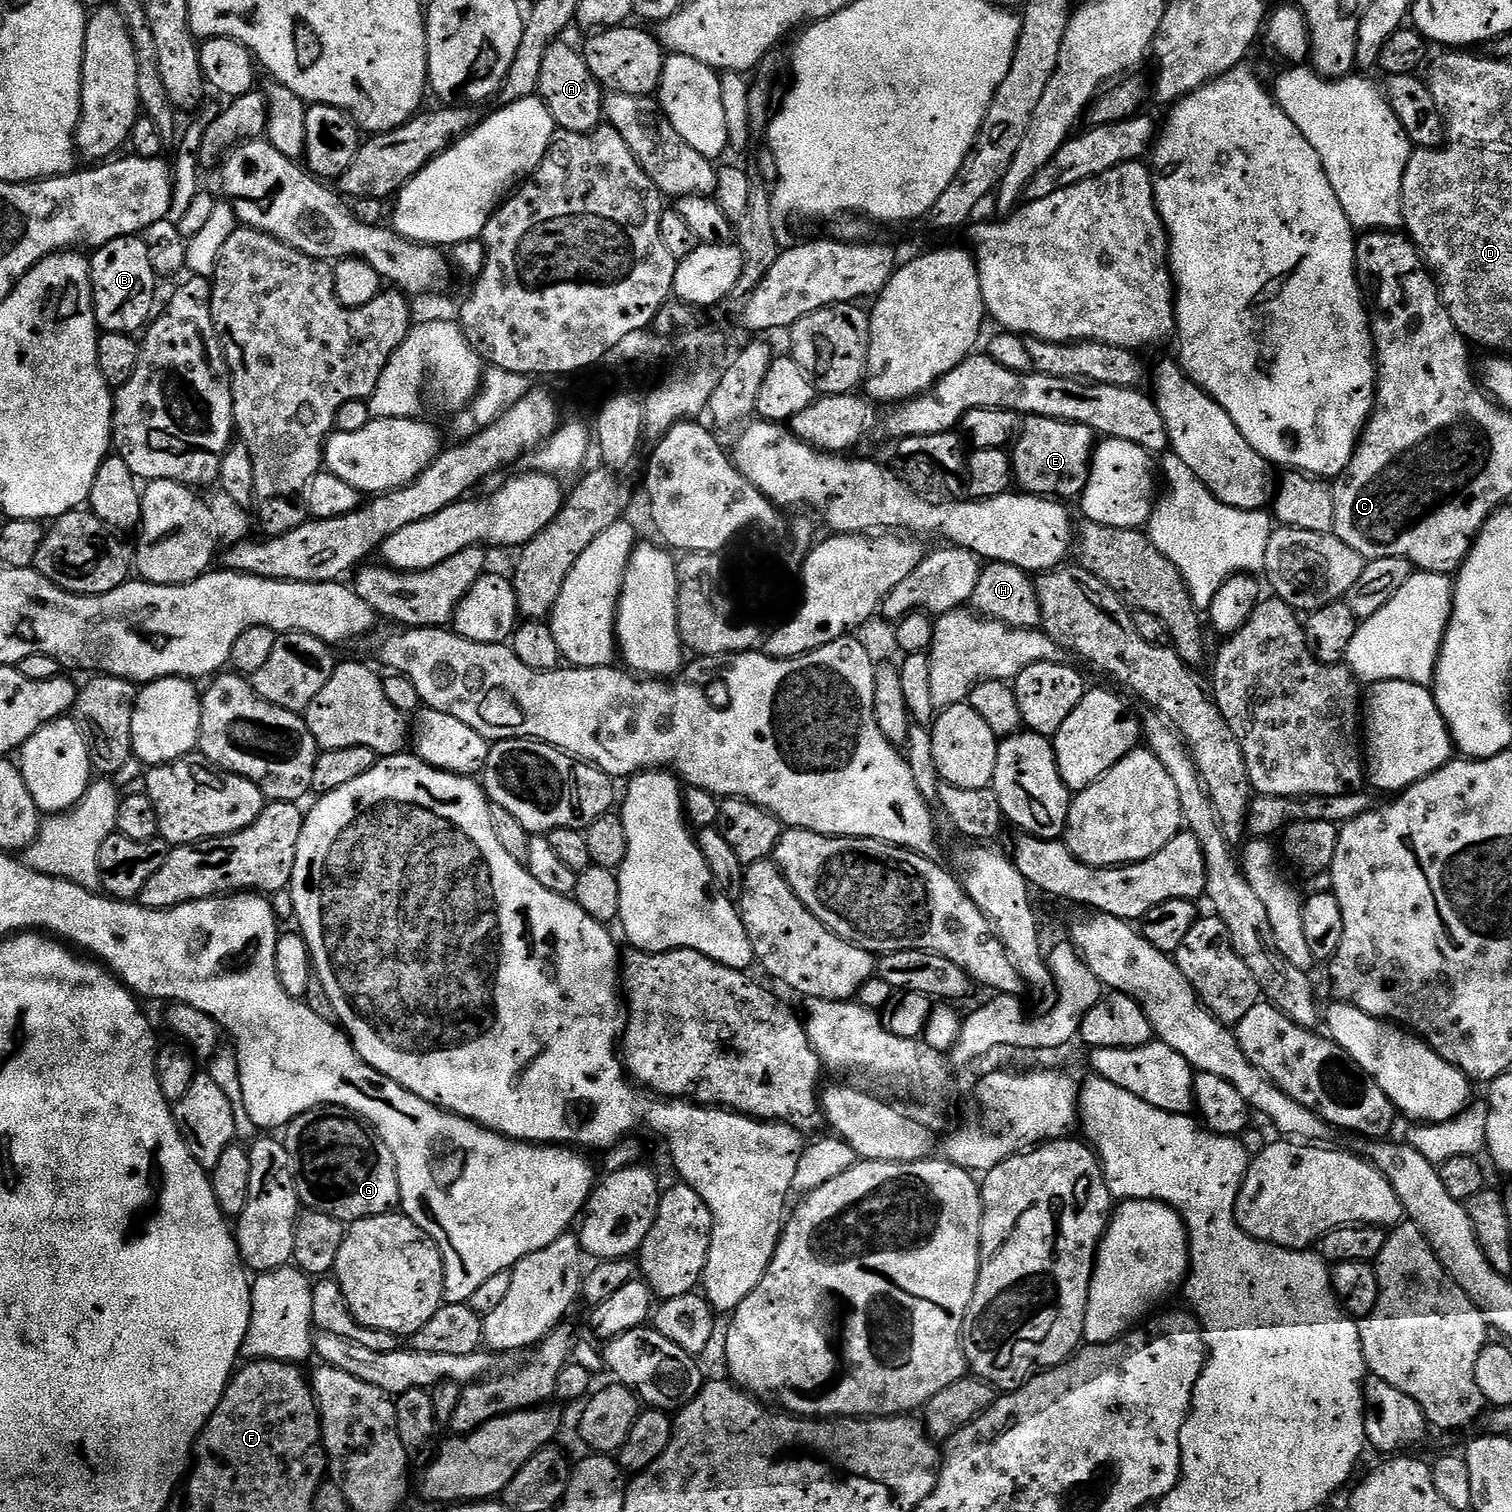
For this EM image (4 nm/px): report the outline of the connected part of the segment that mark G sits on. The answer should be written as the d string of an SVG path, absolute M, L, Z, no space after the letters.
M325 1106L294 1118L283 1133L282 1143L294 1158L296 1189L305 1209L351 1222L381 1216L399 1205L400 1183L394 1154L367 1120L345 1108Z

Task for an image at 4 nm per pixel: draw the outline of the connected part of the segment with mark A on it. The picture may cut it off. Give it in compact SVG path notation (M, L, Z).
M564 43L551 44L546 50L546 58L542 58L538 96L555 118L557 129L565 132L592 132L604 120L605 93L594 74L590 74L590 66L586 66L583 51Z

